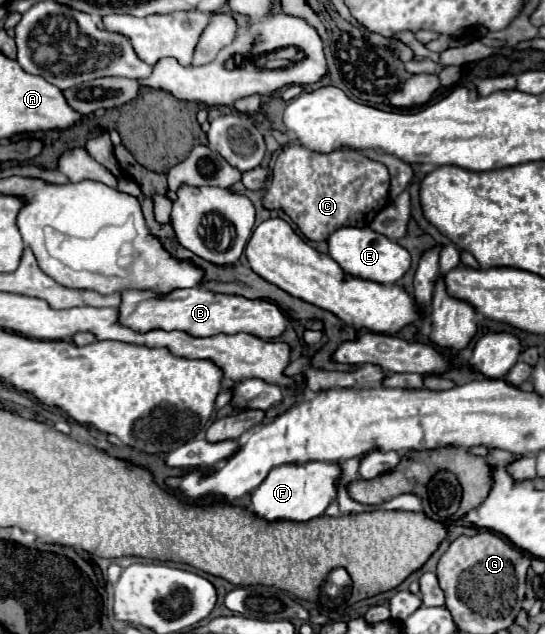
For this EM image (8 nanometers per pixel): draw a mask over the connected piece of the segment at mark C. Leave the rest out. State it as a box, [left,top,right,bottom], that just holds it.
[263,145,389,241]

